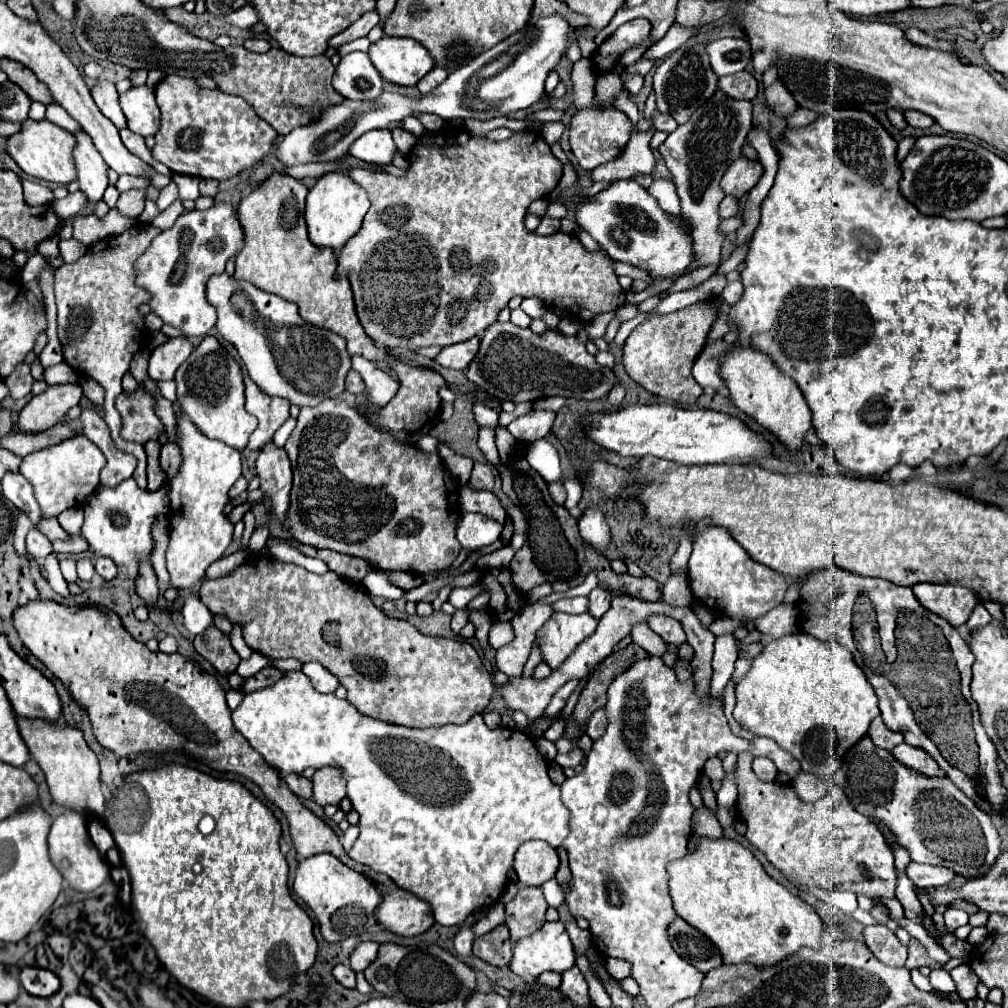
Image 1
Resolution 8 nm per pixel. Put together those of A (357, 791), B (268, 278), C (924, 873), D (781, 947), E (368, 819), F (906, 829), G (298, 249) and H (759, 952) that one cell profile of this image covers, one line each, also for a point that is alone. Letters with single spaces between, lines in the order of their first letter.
A E
B G
C
D H
F

